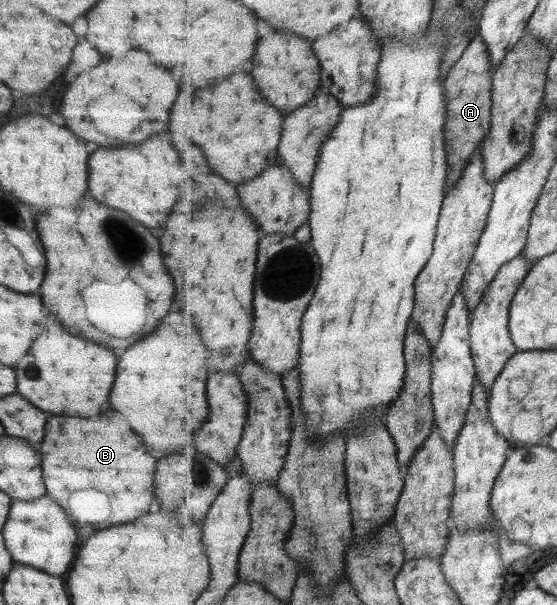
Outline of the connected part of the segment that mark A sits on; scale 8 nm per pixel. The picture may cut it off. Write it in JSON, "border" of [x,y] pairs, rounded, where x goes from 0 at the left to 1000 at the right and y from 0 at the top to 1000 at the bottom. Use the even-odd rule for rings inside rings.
{"border":[[[856,55],[833,84],[828,98],[811,111],[799,127],[797,142],[804,155],[804,195],[799,202],[799,220],[804,248],[804,296],[801,321],[810,316],[831,293],[847,258],[865,243],[869,230],[878,223],[883,202],[883,147],[885,124],[882,86],[878,74]]]}

